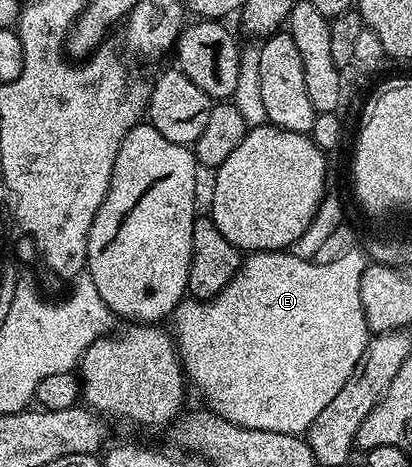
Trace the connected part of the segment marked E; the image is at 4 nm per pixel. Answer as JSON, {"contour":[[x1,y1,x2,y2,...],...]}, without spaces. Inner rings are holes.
{"contour":[[253,251,242,260,237,274,229,280,227,287,223,287,223,291,219,291,214,297,208,299,182,300,171,314,177,352,181,355,181,364,186,378,192,384,194,381,201,388,201,393,209,404,206,406,212,412,239,427,251,427,259,431,279,431,298,435,308,431,311,423,315,423,315,415,319,415,319,411,323,411,323,407,327,407,327,403,331,403,331,399,335,399,335,395,343,391,343,383,347,383,351,371,355,371,371,336,369,324,363,315,363,299,359,297,359,283,363,279,363,271,367,264,366,254,361,253,352,251,343,254,334,262,319,263,314,259,305,260,290,251]]}

